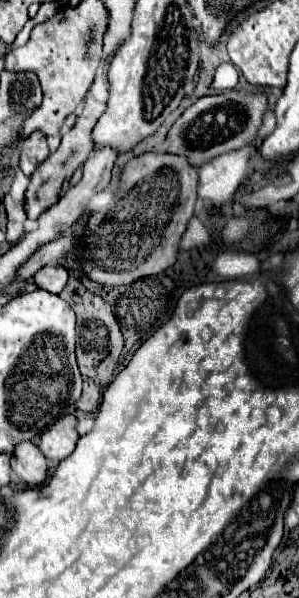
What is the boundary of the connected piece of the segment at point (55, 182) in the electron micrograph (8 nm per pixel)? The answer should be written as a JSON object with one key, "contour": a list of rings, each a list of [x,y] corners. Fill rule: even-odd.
{"contour":[[[88,97],[84,101],[84,109],[82,109],[80,117],[76,119],[74,127],[62,137],[60,147],[42,165],[38,165],[38,169],[32,173],[32,179],[30,179],[30,185],[28,185],[28,191],[26,191],[26,213],[28,213],[28,219],[38,219],[40,213],[44,213],[46,209],[50,209],[52,205],[58,203],[58,199],[62,195],[62,189],[66,191],[68,179],[72,177],[72,173],[88,159],[88,153],[92,149],[90,131],[96,125],[96,121],[100,119],[100,115],[104,113],[104,109],[106,109],[104,103],[98,103],[98,101]]]}

